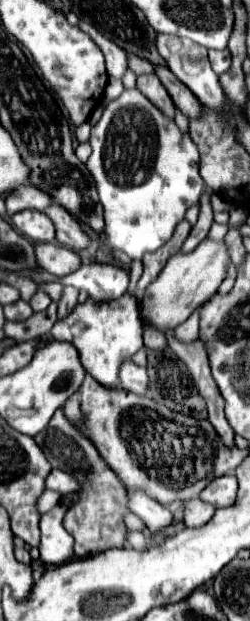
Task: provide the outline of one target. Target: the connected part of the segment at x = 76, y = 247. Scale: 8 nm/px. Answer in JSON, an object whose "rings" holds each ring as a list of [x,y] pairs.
{"rings":[[[51,205],[51,209],[45,211],[47,217],[51,217],[51,221],[55,223],[55,229],[57,229],[57,241],[61,245],[65,245],[67,249],[73,249],[73,251],[83,251],[89,247],[91,239],[89,235],[81,229],[79,221],[75,217],[69,215],[69,211],[65,211],[61,205]]]}

